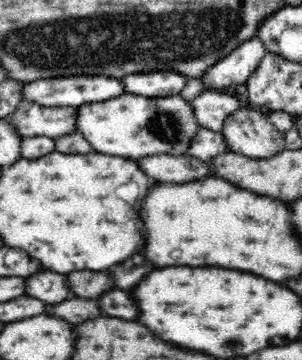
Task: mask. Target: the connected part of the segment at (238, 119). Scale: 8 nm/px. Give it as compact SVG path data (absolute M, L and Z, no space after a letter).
M260 109L236 111L224 123L222 133L230 151L248 159L270 159L286 149L286 133L278 131Z

